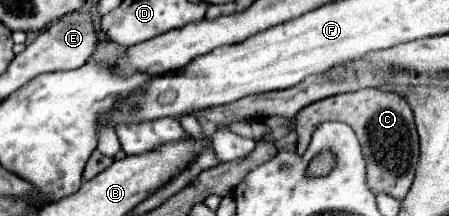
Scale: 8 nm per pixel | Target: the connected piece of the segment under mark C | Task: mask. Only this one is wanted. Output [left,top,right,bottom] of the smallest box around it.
[297,88,419,200]

